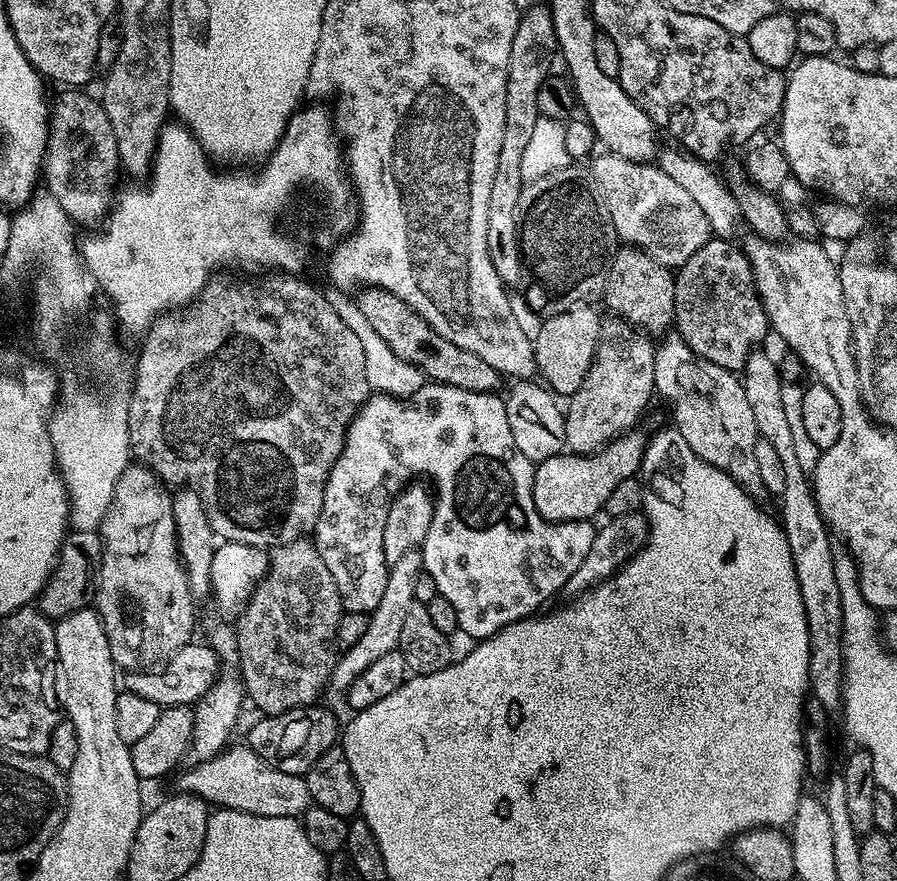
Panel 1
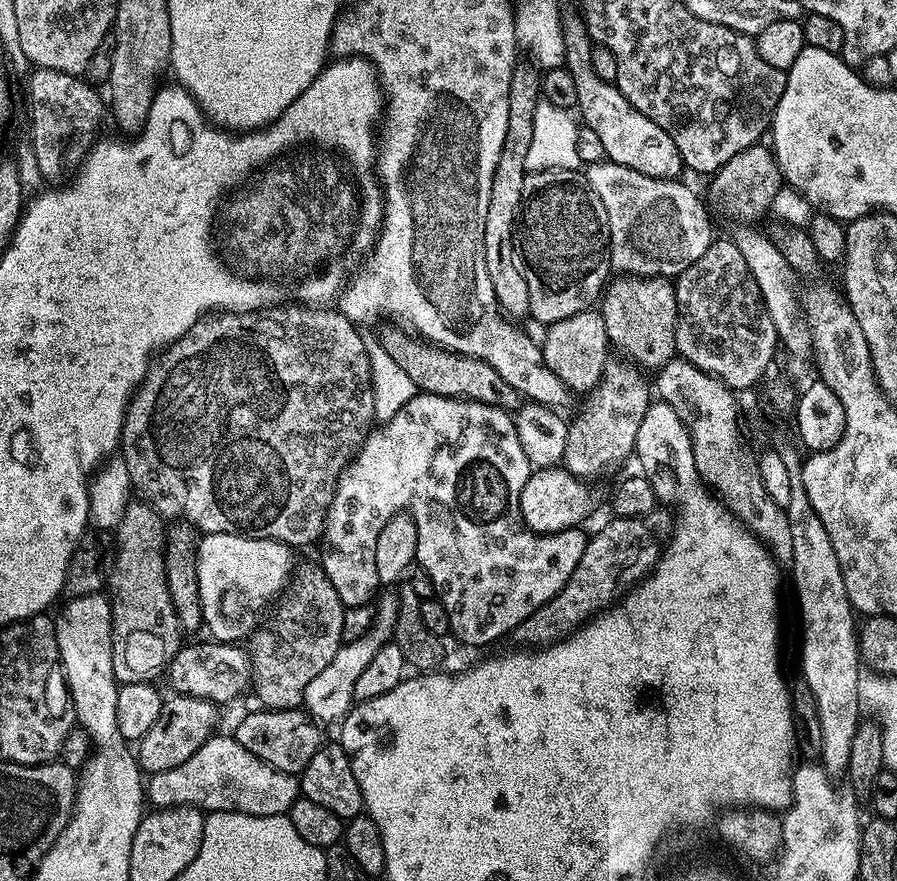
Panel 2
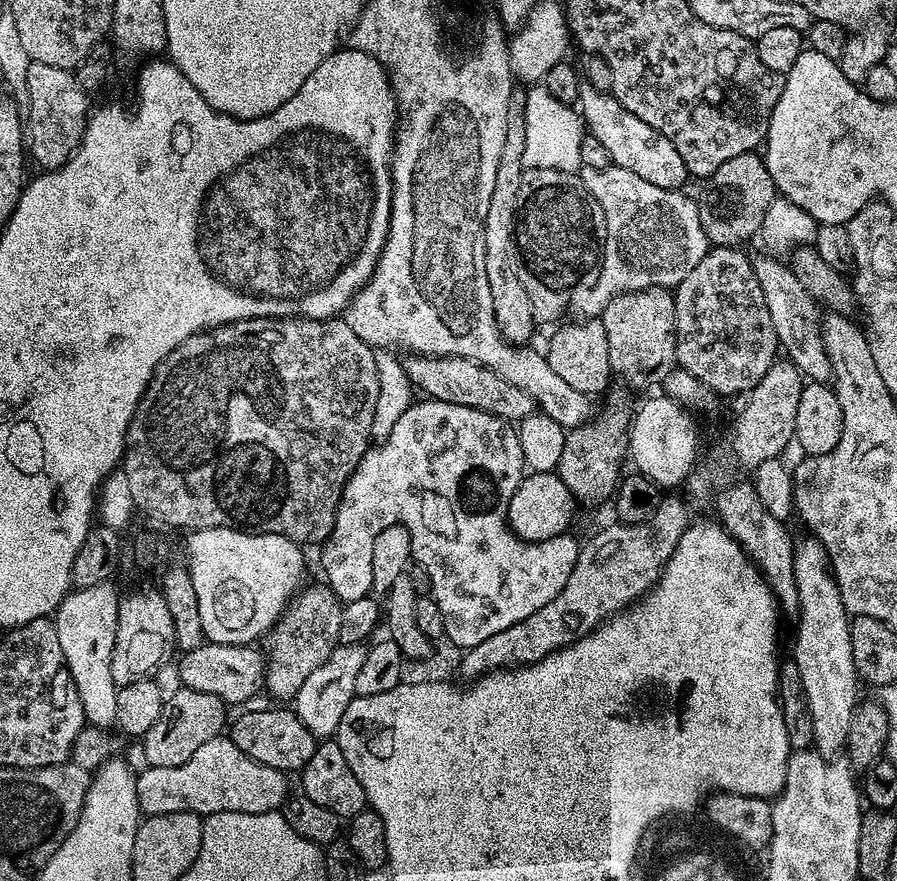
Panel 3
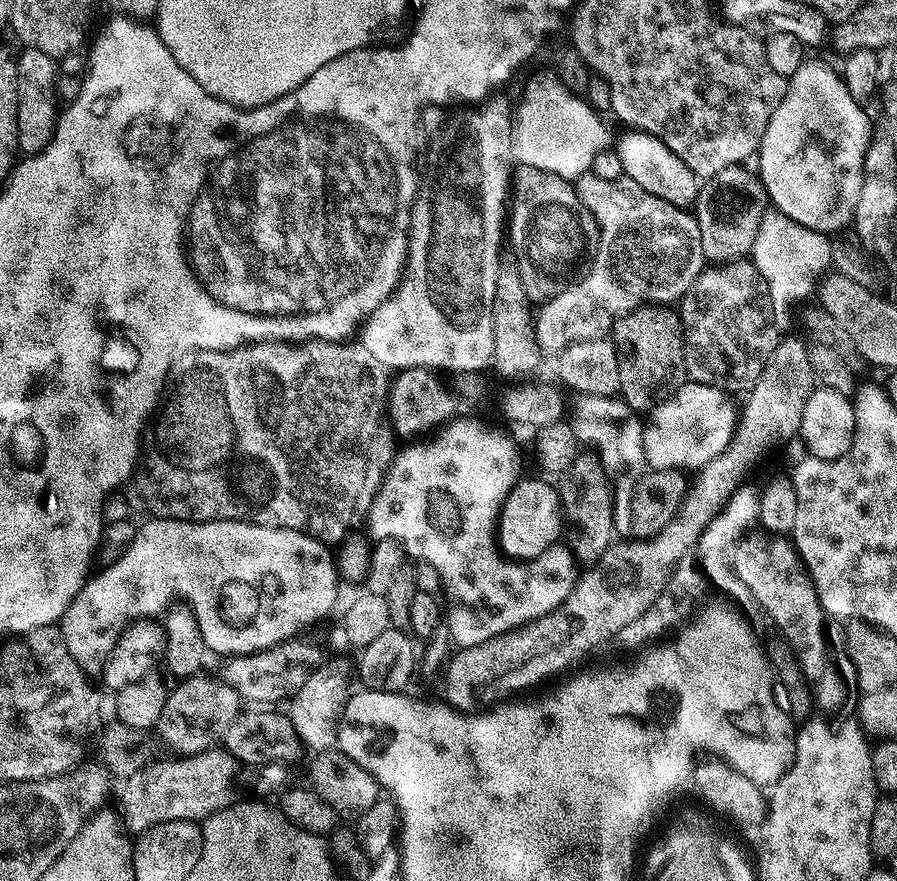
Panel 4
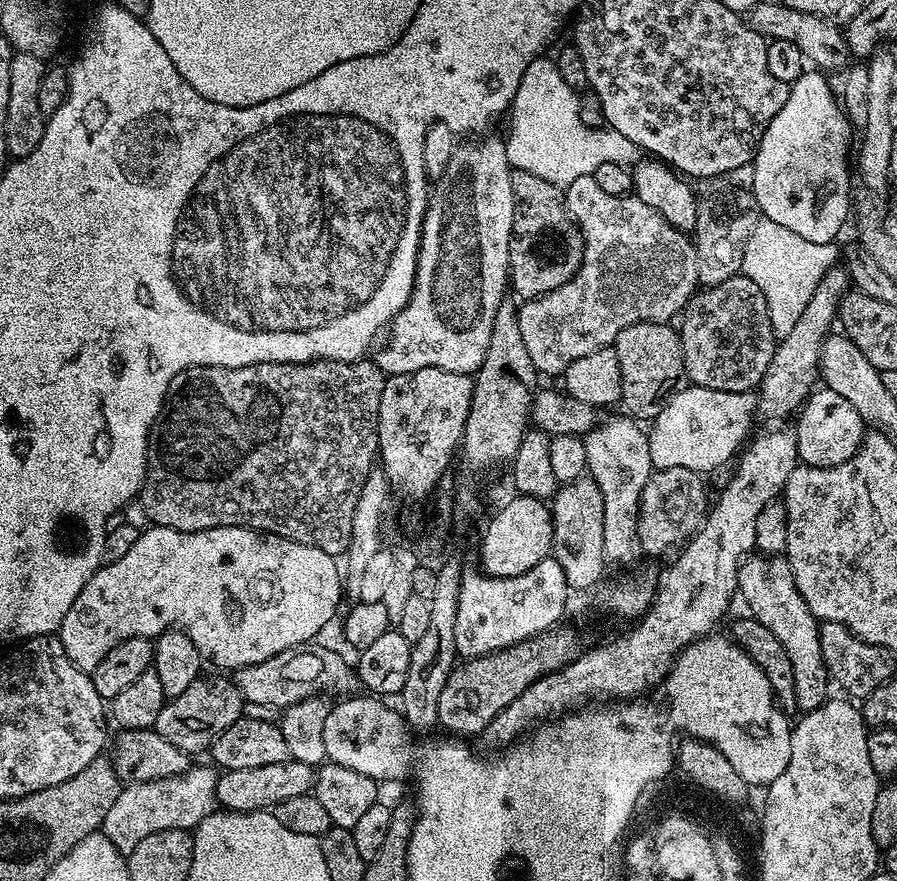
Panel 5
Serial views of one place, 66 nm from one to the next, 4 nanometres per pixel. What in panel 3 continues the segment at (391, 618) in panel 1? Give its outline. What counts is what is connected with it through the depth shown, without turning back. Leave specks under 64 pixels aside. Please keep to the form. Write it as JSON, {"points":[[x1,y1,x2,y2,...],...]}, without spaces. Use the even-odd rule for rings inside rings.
{"points":[[339,644,331,652,330,658,314,670,302,689,294,698,294,711,303,724,317,738,328,738,335,735,336,728,340,725,346,707,356,695,357,678,365,662,367,647,364,644]]}

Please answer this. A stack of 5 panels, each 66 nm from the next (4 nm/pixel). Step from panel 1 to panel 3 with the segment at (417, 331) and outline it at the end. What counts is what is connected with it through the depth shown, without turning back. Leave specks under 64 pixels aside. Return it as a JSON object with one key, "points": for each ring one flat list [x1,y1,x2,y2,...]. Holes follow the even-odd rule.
{"points":[[421,356,408,358,403,366,413,389,420,388,425,397,450,402,458,406,470,406,474,410,482,410,486,414,494,414,509,422,519,422,537,411,534,398,526,394,526,390,518,390,518,386,510,386,502,374,490,370,485,364,476,360,467,360,465,356]]}

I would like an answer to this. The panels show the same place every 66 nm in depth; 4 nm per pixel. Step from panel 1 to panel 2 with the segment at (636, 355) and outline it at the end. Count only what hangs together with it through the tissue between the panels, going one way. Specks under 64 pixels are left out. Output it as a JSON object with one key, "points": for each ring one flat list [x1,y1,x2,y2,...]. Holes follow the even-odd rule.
{"points":[[625,363,605,364,600,381,583,397,584,405,577,410,576,417,567,421,568,433,562,464,575,476,589,478,622,463,641,439,650,403,650,384,644,381,645,373,635,363]]}

